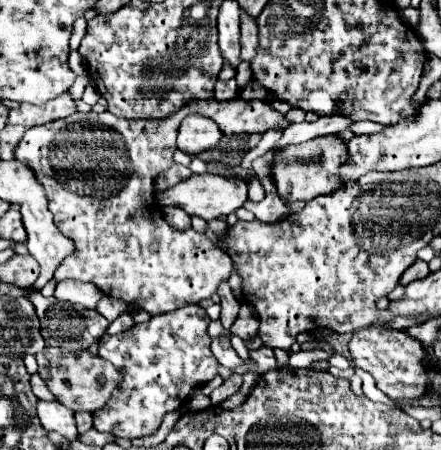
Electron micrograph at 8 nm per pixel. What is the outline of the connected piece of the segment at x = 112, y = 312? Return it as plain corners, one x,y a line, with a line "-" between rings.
102,297
102,299
98,301
96,311
104,313
104,317
112,323
118,315
126,311
126,303
124,303
124,301
118,301
118,299
112,299
112,297

